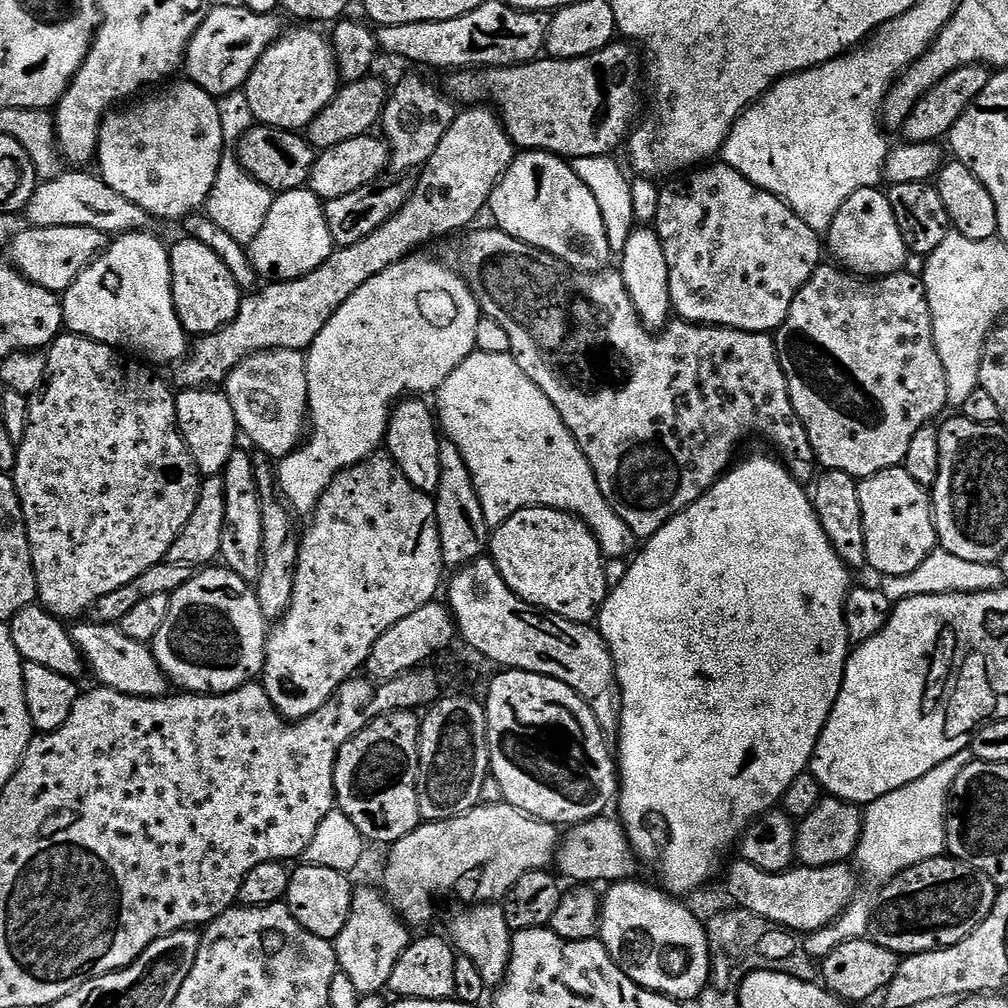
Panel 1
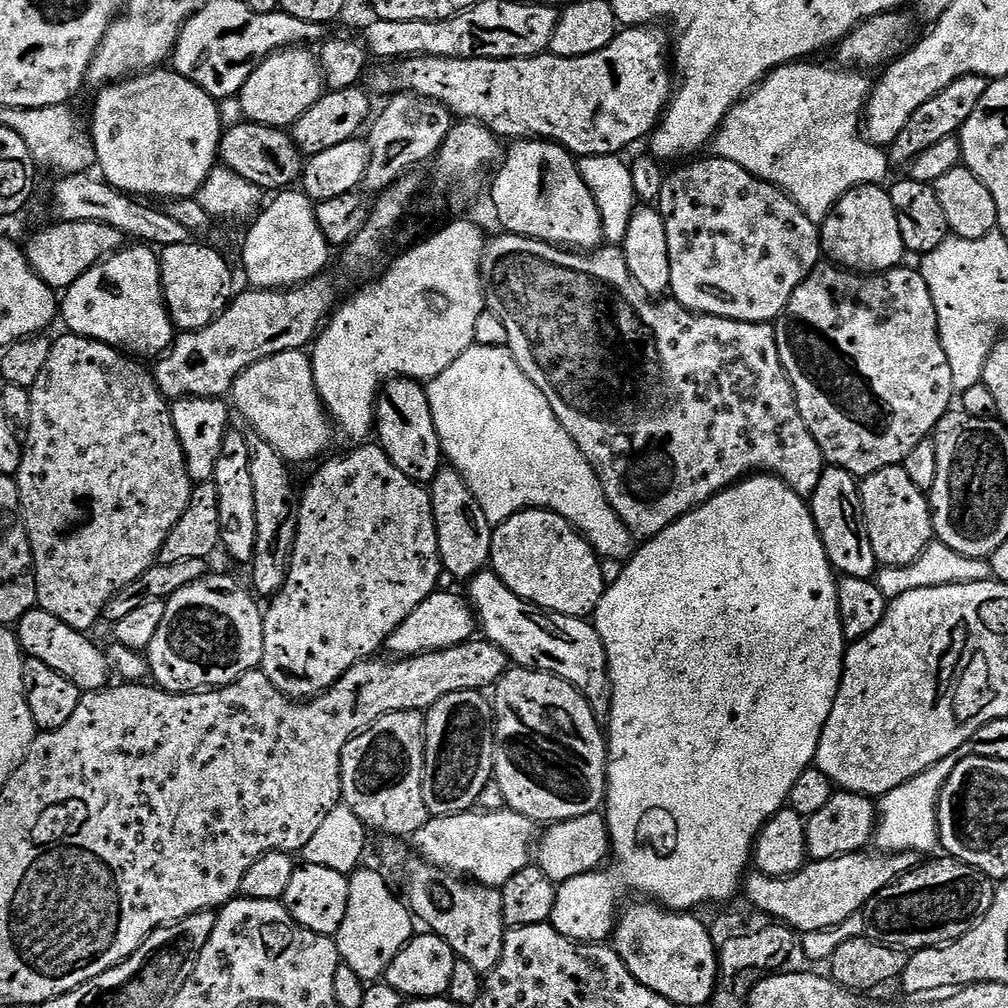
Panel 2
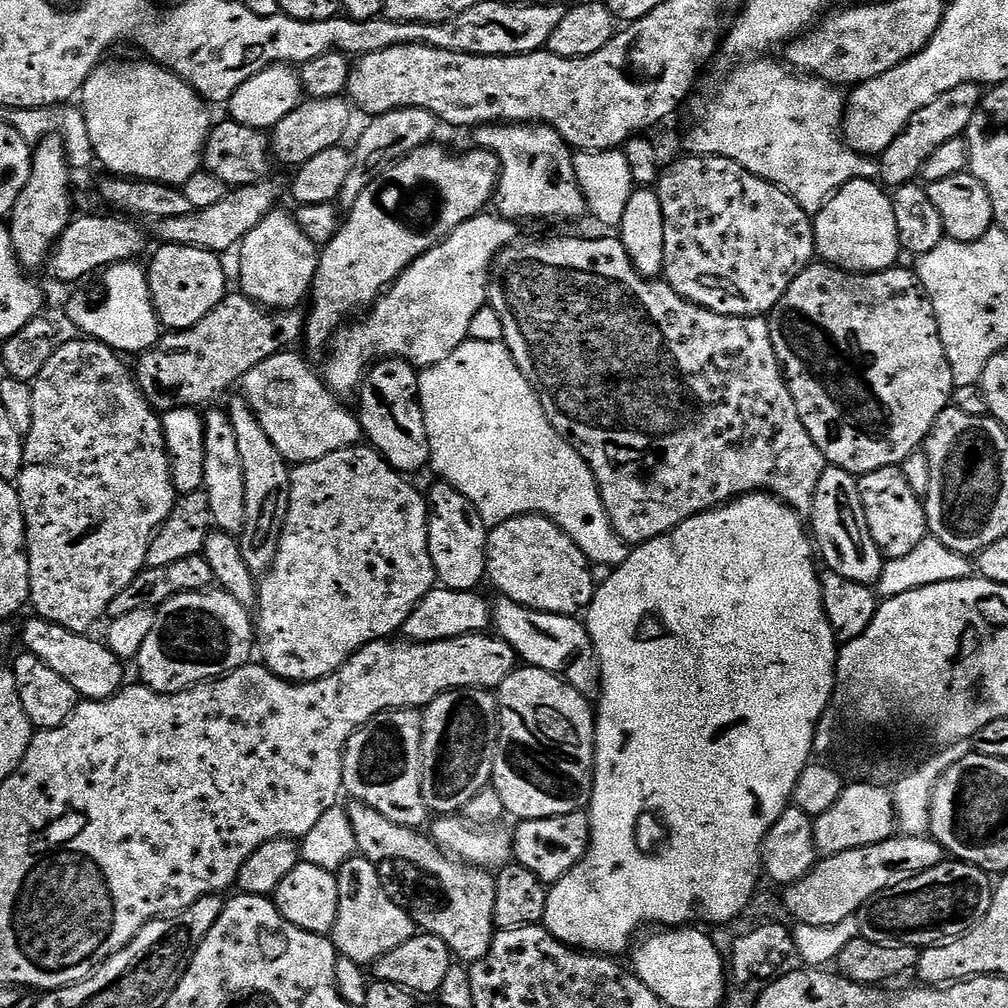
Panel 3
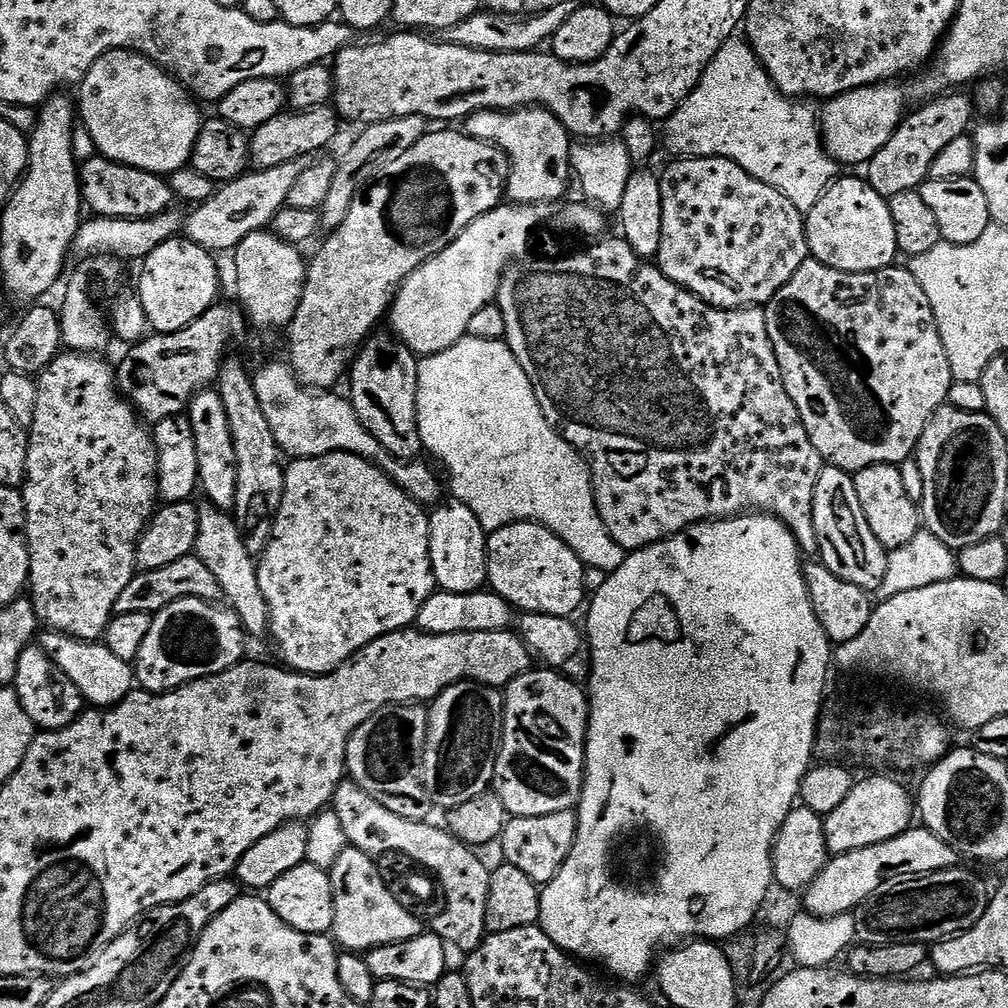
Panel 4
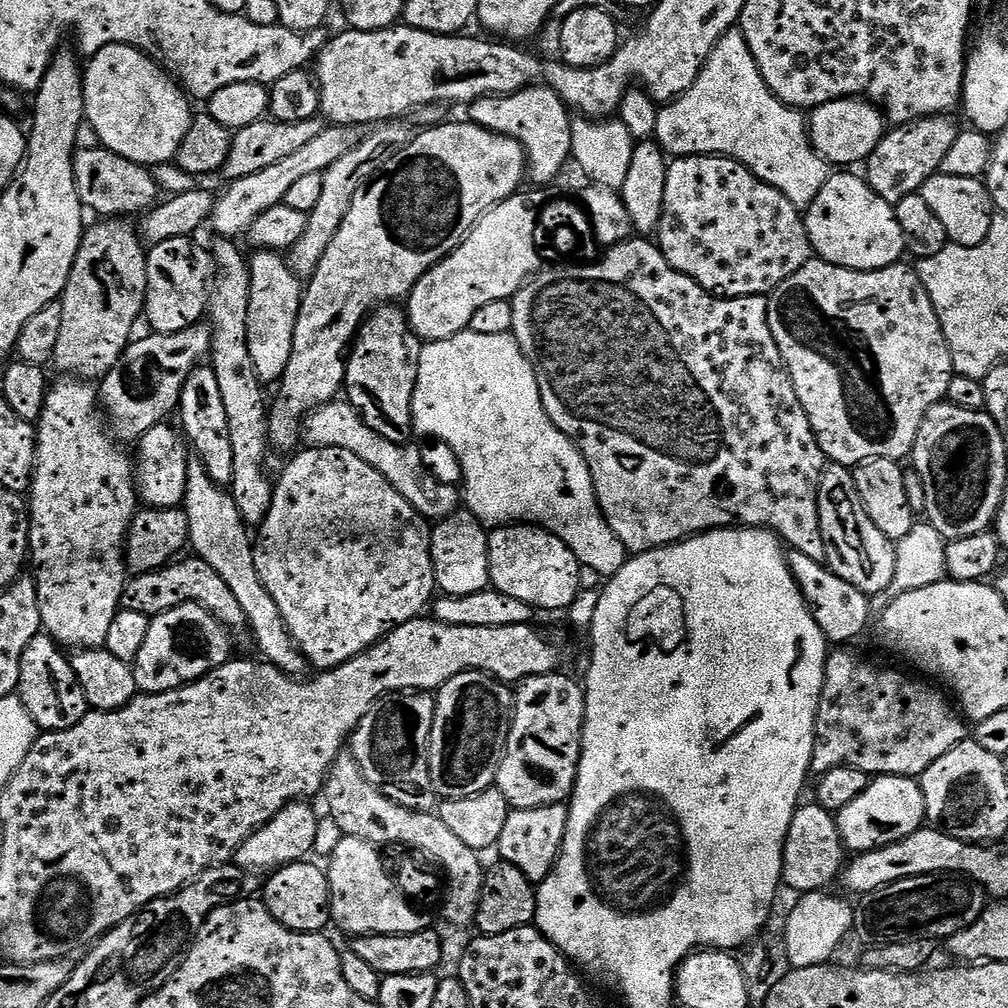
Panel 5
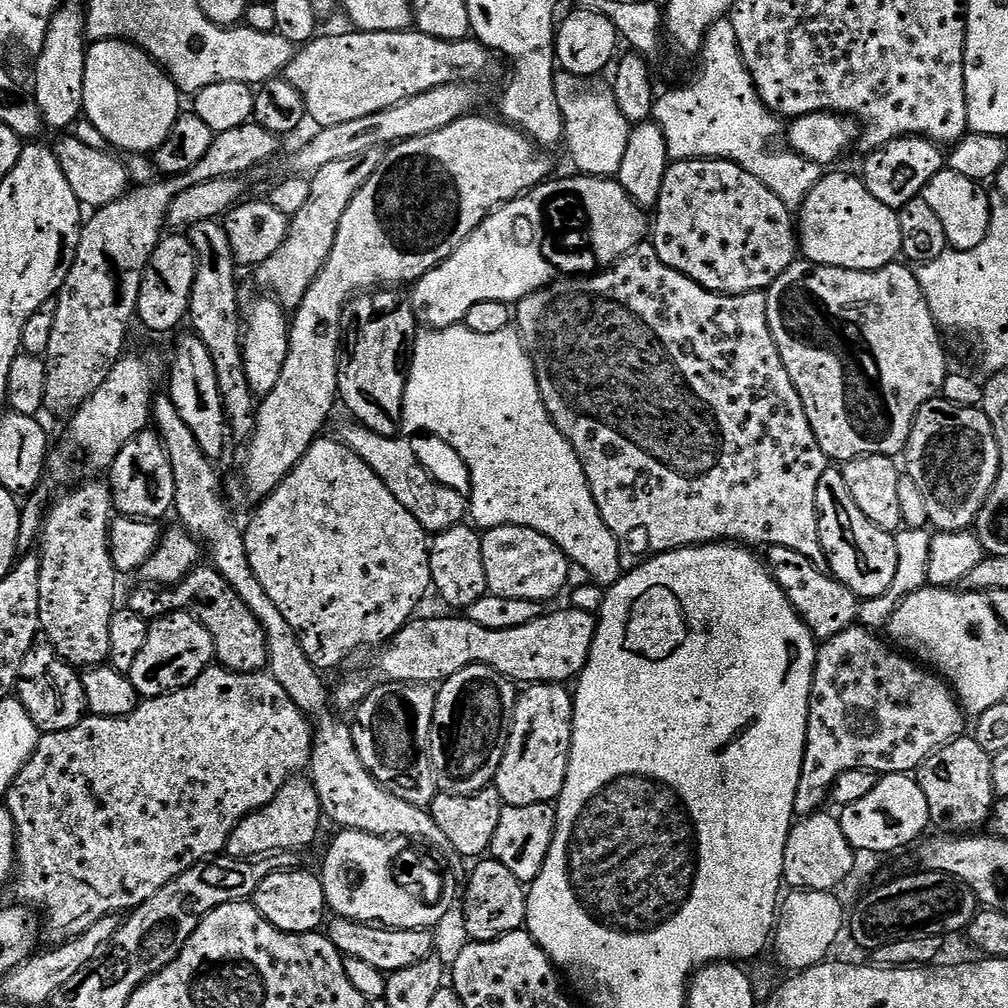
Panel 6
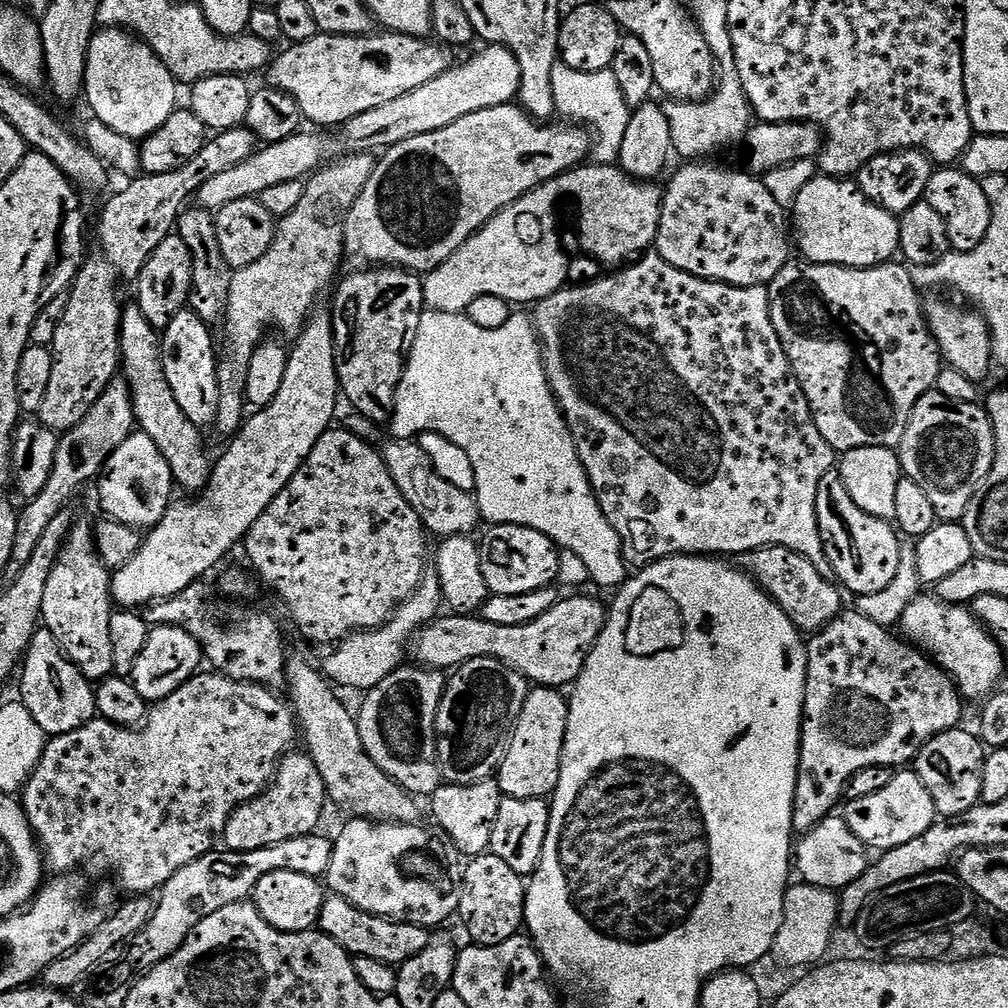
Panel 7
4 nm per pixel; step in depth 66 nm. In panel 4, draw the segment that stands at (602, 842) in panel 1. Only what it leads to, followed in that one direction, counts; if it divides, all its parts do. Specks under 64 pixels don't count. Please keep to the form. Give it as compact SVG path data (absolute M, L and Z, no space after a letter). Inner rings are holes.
M562 810L558 814L511 817L500 835L498 848L504 851L503 859L507 864L518 866L518 870L522 870L526 878L530 878L537 886L543 886L550 883L558 874L562 862L566 862L575 841L575 811Z

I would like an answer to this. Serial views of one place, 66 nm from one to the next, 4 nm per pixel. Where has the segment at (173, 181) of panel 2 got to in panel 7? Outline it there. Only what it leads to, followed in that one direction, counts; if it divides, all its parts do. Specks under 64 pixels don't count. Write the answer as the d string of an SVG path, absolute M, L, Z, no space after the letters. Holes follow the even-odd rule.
M104 28L97 31L90 42L86 74L84 75L83 95L88 96L88 104L92 107L91 115L97 120L106 122L110 130L118 130L118 134L126 134L126 138L143 142L147 136L154 134L170 114L177 111L176 88L178 82L166 70L166 66L154 54L150 45L137 38L133 33L118 28Z

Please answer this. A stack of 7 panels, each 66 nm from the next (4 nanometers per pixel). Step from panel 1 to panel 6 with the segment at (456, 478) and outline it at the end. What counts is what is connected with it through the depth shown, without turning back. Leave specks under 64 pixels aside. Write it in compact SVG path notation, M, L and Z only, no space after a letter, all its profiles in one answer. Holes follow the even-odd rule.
M471 523L455 524L444 532L435 533L431 537L428 553L432 588L452 607L449 609L466 610L483 596L489 595L486 566L482 562L482 536Z

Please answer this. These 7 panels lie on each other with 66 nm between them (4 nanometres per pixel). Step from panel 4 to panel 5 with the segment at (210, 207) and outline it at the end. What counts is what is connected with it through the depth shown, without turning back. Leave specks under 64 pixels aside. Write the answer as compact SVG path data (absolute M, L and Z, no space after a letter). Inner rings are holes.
M324 126L321 127L318 138L314 138L306 146L287 158L282 158L275 166L270 166L267 170L258 170L258 174L250 174L250 178L233 180L227 185L221 196L213 203L212 214L210 217L210 228L216 231L215 235L220 238L240 238L247 233L249 226L270 206L284 203L286 190L294 186L301 178L306 178L306 174L324 173L327 168L334 166L342 154L350 154L354 146L363 142L366 135L365 129L360 126Z

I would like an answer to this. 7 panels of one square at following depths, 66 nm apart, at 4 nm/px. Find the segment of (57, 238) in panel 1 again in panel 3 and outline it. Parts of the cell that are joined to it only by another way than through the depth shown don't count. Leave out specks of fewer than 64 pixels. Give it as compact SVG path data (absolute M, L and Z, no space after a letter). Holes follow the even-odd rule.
M107 214L108 216L80 216L77 215L67 230L60 235L52 249L50 268L60 280L72 284L91 272L99 273L111 264L127 264L135 261L136 256L144 252L144 232L139 223L125 218L120 214Z

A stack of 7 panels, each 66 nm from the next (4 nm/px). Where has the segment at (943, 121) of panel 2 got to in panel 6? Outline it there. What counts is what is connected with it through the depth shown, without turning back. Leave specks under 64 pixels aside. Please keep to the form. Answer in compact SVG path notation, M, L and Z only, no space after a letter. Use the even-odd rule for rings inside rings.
M903 136L884 144L881 148L869 151L864 160L862 179L866 190L882 202L882 206L890 206L899 210L906 202L917 199L923 193L926 182L934 178L946 166L946 156L941 145L934 140L926 140L922 136Z

